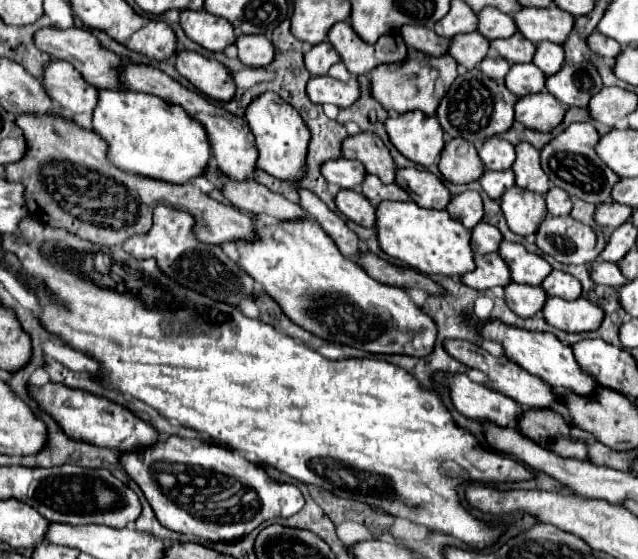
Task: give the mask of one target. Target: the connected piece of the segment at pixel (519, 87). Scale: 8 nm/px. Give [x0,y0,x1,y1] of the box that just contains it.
[507,64,545,98]

